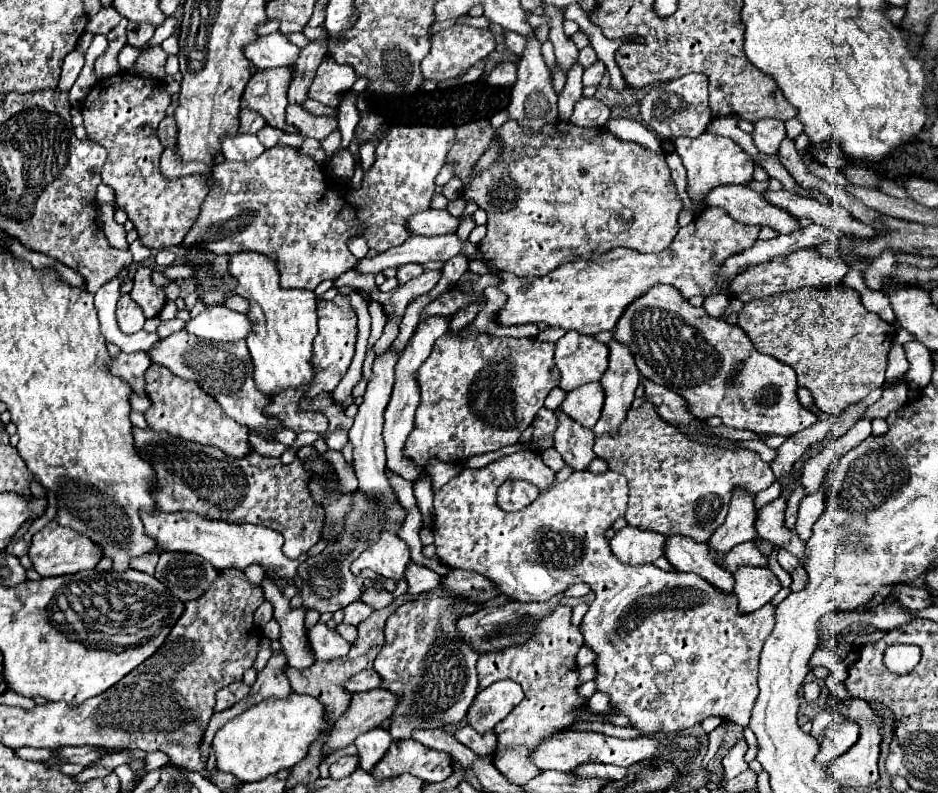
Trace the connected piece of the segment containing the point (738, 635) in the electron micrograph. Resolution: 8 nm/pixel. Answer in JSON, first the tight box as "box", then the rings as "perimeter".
{"box":[433,451,775,735],"perimeter":[[[519,451],[519,453],[511,453],[505,457],[499,457],[497,461],[481,467],[481,469],[463,469],[457,477],[453,477],[451,481],[447,481],[437,493],[435,493],[435,523],[433,523],[433,535],[435,535],[435,549],[437,549],[437,557],[451,565],[453,569],[469,569],[469,571],[477,571],[487,575],[491,581],[495,581],[495,585],[499,587],[501,593],[505,593],[509,599],[515,601],[549,601],[553,595],[559,593],[559,589],[567,589],[573,583],[587,583],[591,587],[591,591],[595,593],[595,600],[590,605],[589,610],[585,614],[580,624],[580,631],[585,637],[585,645],[591,647],[597,653],[597,689],[607,693],[611,697],[613,707],[617,709],[617,713],[627,715],[633,721],[633,727],[643,731],[645,735],[653,735],[653,733],[677,733],[677,731],[685,731],[691,729],[693,725],[701,723],[705,717],[709,715],[719,715],[725,717],[729,715],[733,723],[747,727],[749,725],[749,715],[753,709],[753,703],[757,699],[757,665],[759,665],[759,653],[761,647],[765,643],[765,639],[769,637],[769,633],[773,631],[775,625],[775,607],[773,605],[765,605],[763,611],[755,611],[749,615],[739,615],[737,613],[737,597],[733,593],[721,593],[717,591],[713,585],[709,585],[707,581],[699,579],[693,573],[681,573],[681,571],[661,571],[655,565],[621,565],[621,561],[617,557],[613,557],[609,541],[603,537],[605,529],[609,529],[613,525],[613,521],[621,515],[625,515],[625,507],[627,507],[627,479],[621,473],[591,473],[591,471],[579,471],[579,473],[571,473],[567,481],[559,483],[557,487],[551,489],[541,489],[539,497],[523,511],[515,511],[515,513],[505,513],[497,507],[495,495],[497,495],[497,487],[501,483],[505,483],[507,479],[525,479],[533,485],[551,485],[551,481],[555,479],[555,471],[551,471],[539,457],[539,453],[535,451]]]}

